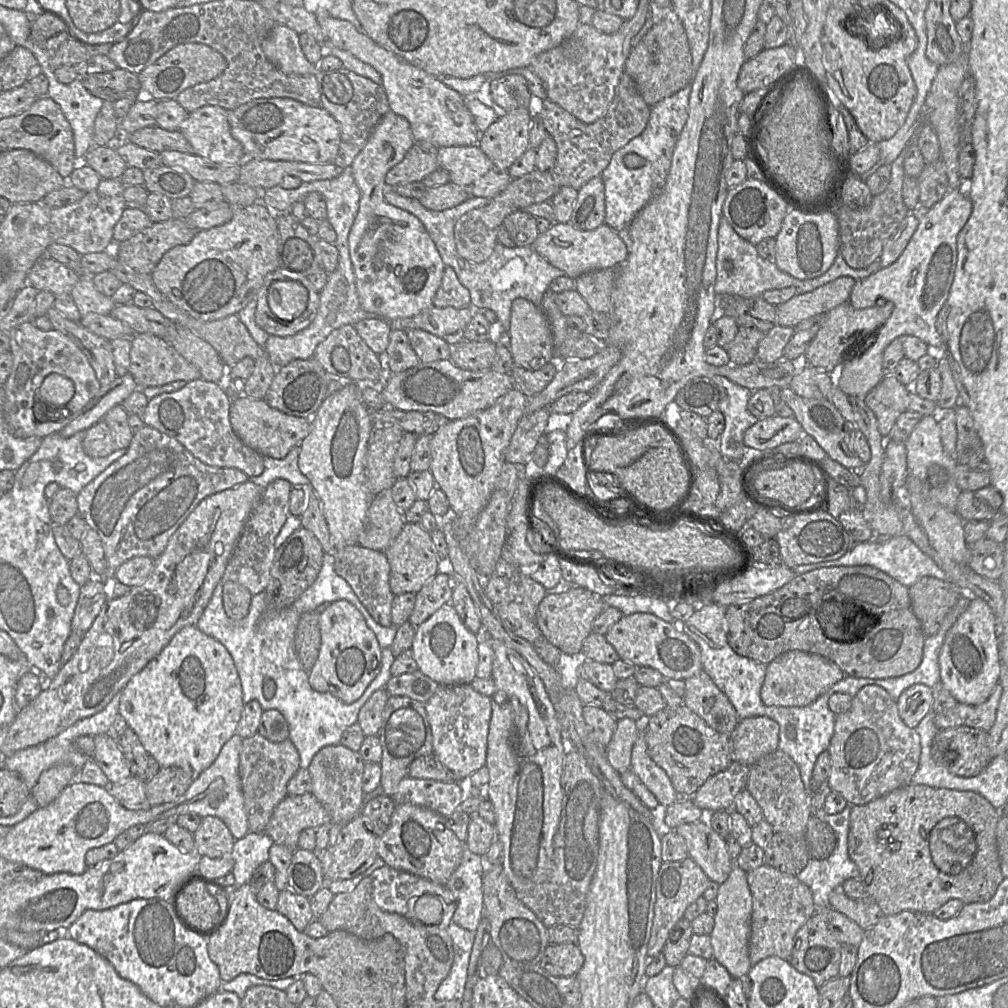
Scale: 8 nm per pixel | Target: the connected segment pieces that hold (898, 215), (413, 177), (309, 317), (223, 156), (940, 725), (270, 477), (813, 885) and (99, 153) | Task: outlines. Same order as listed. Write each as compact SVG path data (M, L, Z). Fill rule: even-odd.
M906 147L890 164L890 181L887 188L881 194L873 196L868 206L858 210L845 206L837 207L835 214L839 225L840 255L854 269L864 269L879 260L885 242L910 213L902 198L905 153Z
M414 144L404 159L392 167L385 176L386 187L394 187L402 183L419 182L427 175L439 169L434 150L423 150Z
M277 268L265 277L261 288L257 292L255 321L269 335L279 337L295 335L308 327L314 320L319 307L319 293L306 276L288 269ZM282 278L299 281L308 290L306 310L301 316L292 321L278 318L268 306L268 289L273 282Z
M214 105L189 113L179 131L193 147L194 154L214 163L242 164L246 153L231 134L228 113L228 110Z
M998 683L984 703L967 705L958 702L953 708L936 713L934 723L939 730L968 726L989 731L995 722L1001 696L1002 686Z
M294 446L283 459L264 457L264 471L261 475L249 477L248 481L264 488L276 479L285 479L295 486L309 485L308 478L298 467L300 446Z
M847 805L842 812L837 814L827 814L824 811L821 813L820 818L831 826L837 836L837 847L825 860L811 858L797 876L810 888L817 909L830 907L831 892L841 888L844 881L859 878L859 870L848 853L851 808L851 805Z
M112 145L93 146L84 157L84 162L102 179L120 179L128 167Z

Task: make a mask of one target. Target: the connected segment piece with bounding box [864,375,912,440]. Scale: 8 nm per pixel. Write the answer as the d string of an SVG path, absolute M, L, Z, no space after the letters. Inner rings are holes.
M894 375L884 376L864 398L866 406L875 414L880 434L889 436L898 417L907 411L910 389Z

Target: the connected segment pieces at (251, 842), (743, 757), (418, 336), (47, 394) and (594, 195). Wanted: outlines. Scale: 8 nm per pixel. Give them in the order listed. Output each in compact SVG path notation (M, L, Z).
M248 832L234 843L230 858L233 861L231 873L236 886L249 884L254 871L269 861L269 849L274 841L266 833Z
M767 716L741 719L732 735L734 761L751 767L764 756L776 751L779 728L779 724Z
M422 329L405 331L420 362L429 363L450 359L451 346L442 338Z
M57 373L45 377L37 391L39 404L50 408L64 407L74 396L75 385L73 381Z
M599 175L579 189L569 223L576 229L592 231L604 224L605 214L605 188Z

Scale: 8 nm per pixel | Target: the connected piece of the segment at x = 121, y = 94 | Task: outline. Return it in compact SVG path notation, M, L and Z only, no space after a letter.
M122 68L90 74L83 77L82 82L92 95L107 101L115 102L123 98L137 100L144 96L138 75Z

